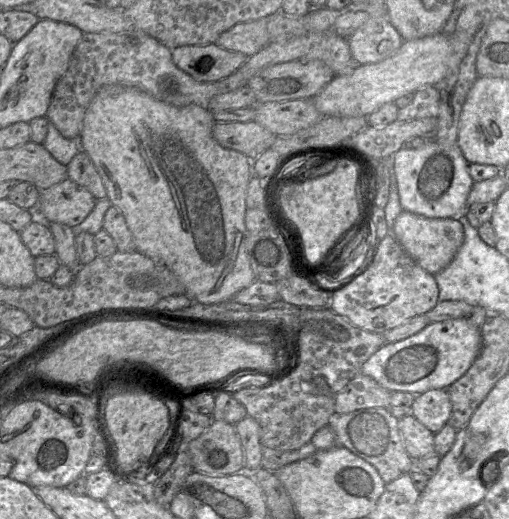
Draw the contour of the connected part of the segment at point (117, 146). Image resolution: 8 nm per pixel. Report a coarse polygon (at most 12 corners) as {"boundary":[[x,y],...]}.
{"boundary":[[102,87],[80,149],[195,302],[256,276],[253,161],[208,108]]}

